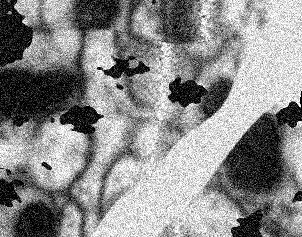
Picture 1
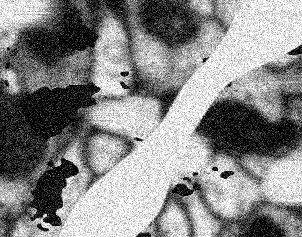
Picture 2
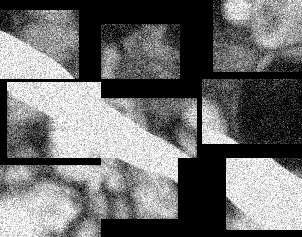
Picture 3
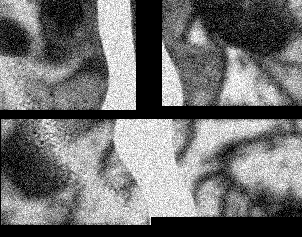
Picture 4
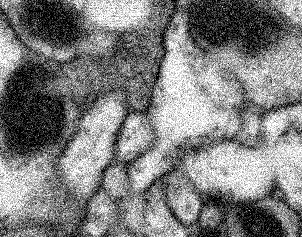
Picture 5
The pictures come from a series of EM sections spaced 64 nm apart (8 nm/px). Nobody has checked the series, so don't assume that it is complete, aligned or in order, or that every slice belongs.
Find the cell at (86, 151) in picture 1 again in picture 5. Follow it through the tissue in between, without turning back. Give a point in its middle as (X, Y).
(227, 175)

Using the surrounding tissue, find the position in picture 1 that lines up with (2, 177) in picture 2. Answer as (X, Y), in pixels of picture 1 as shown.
(274, 194)

